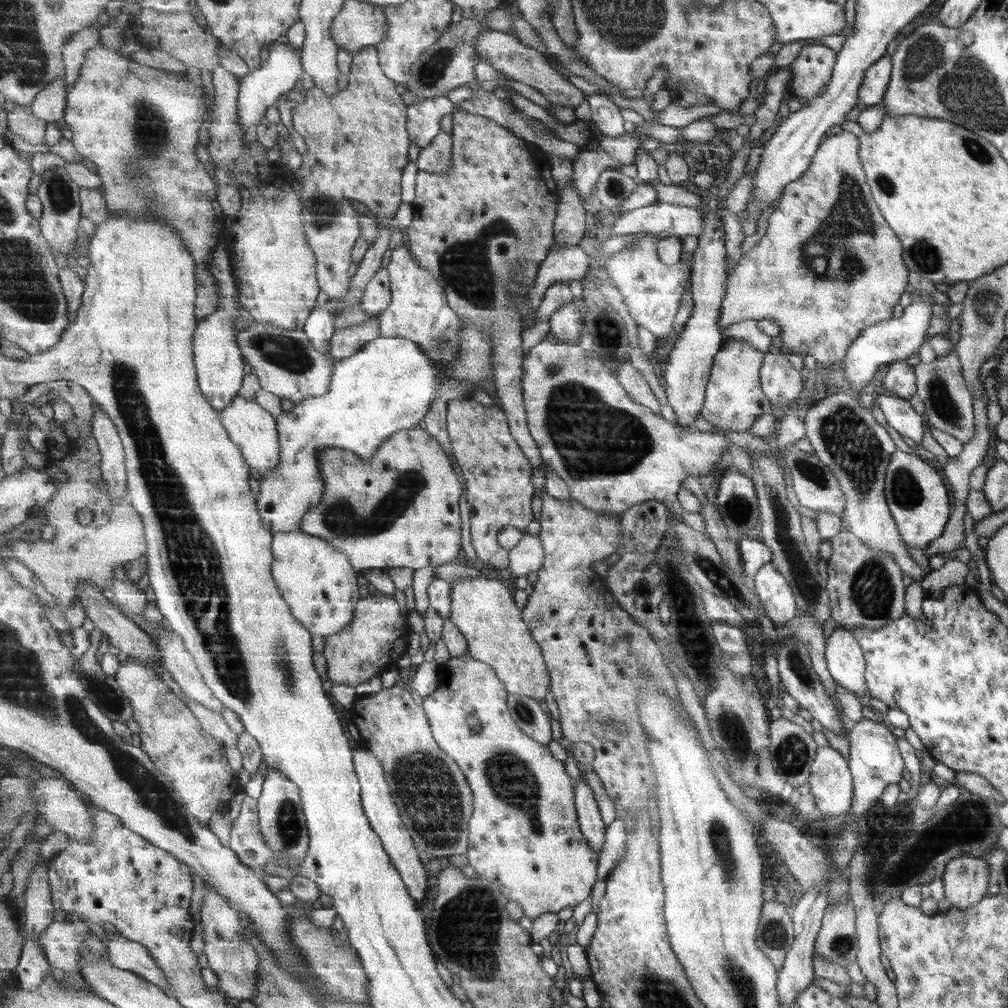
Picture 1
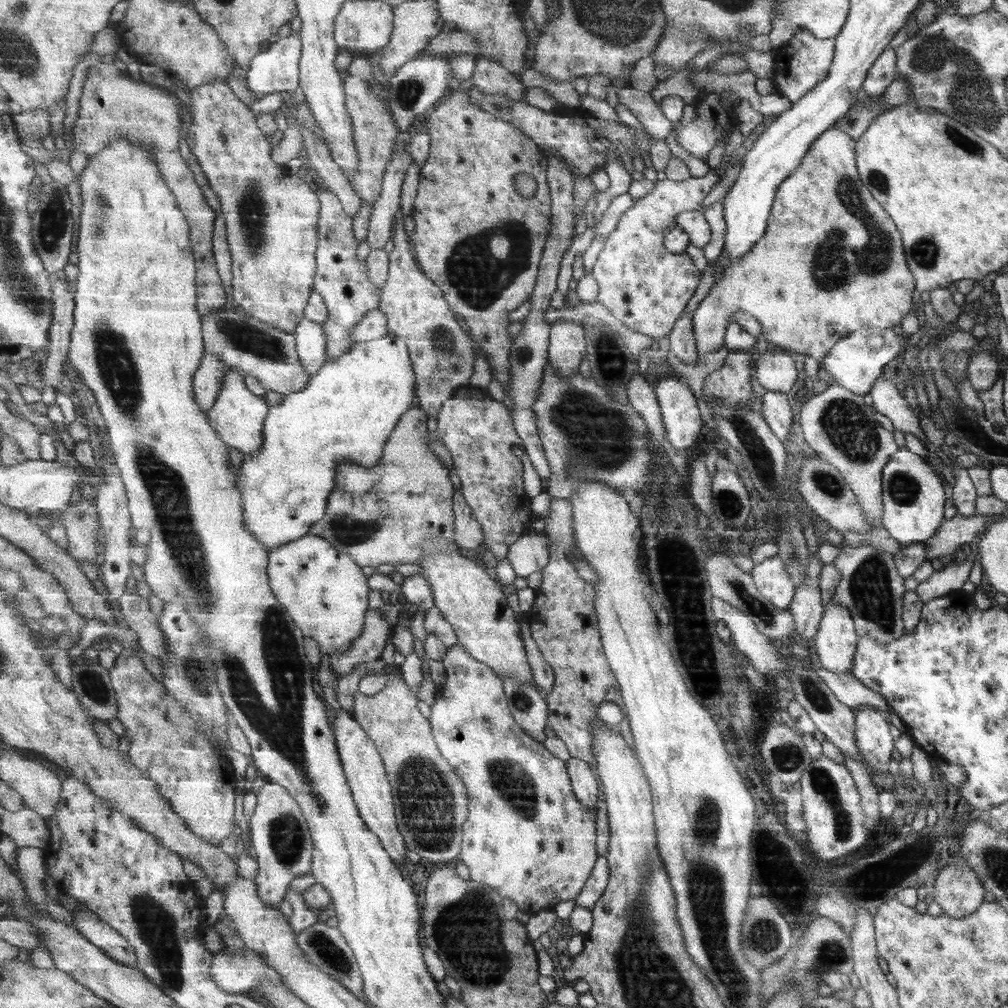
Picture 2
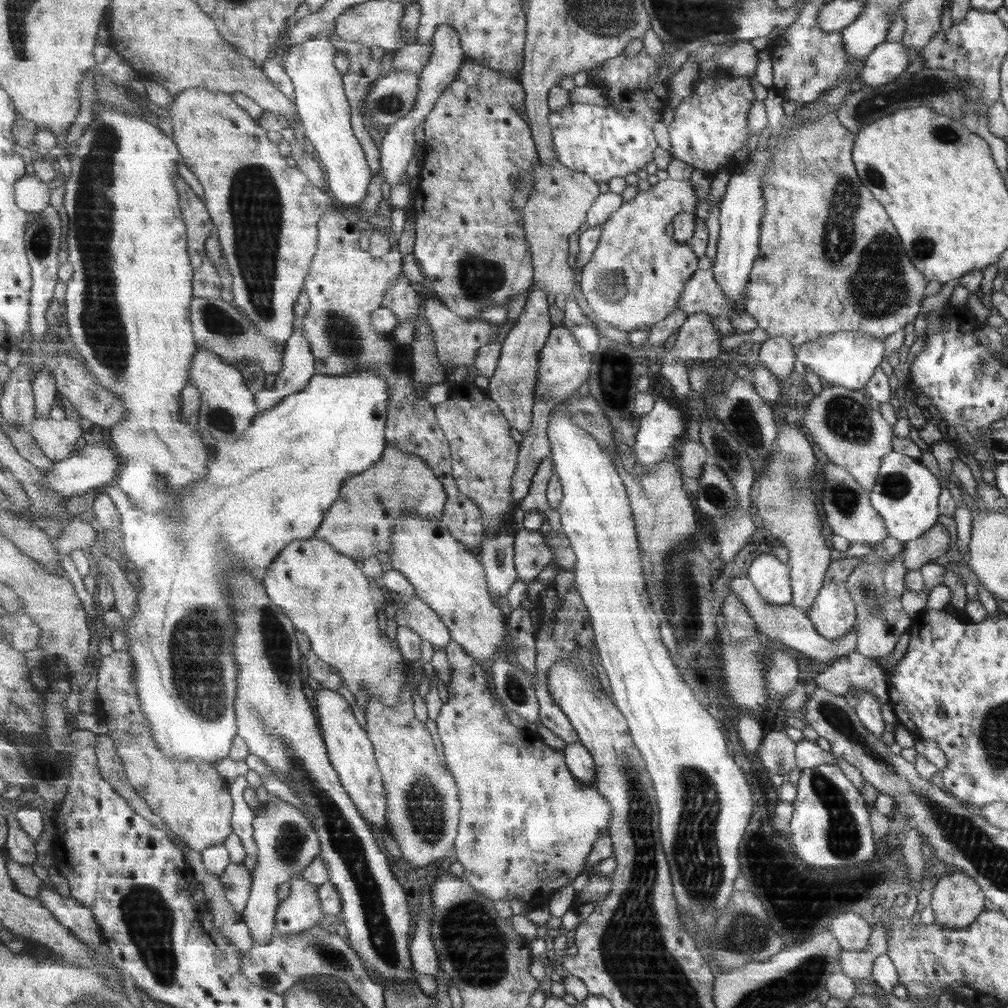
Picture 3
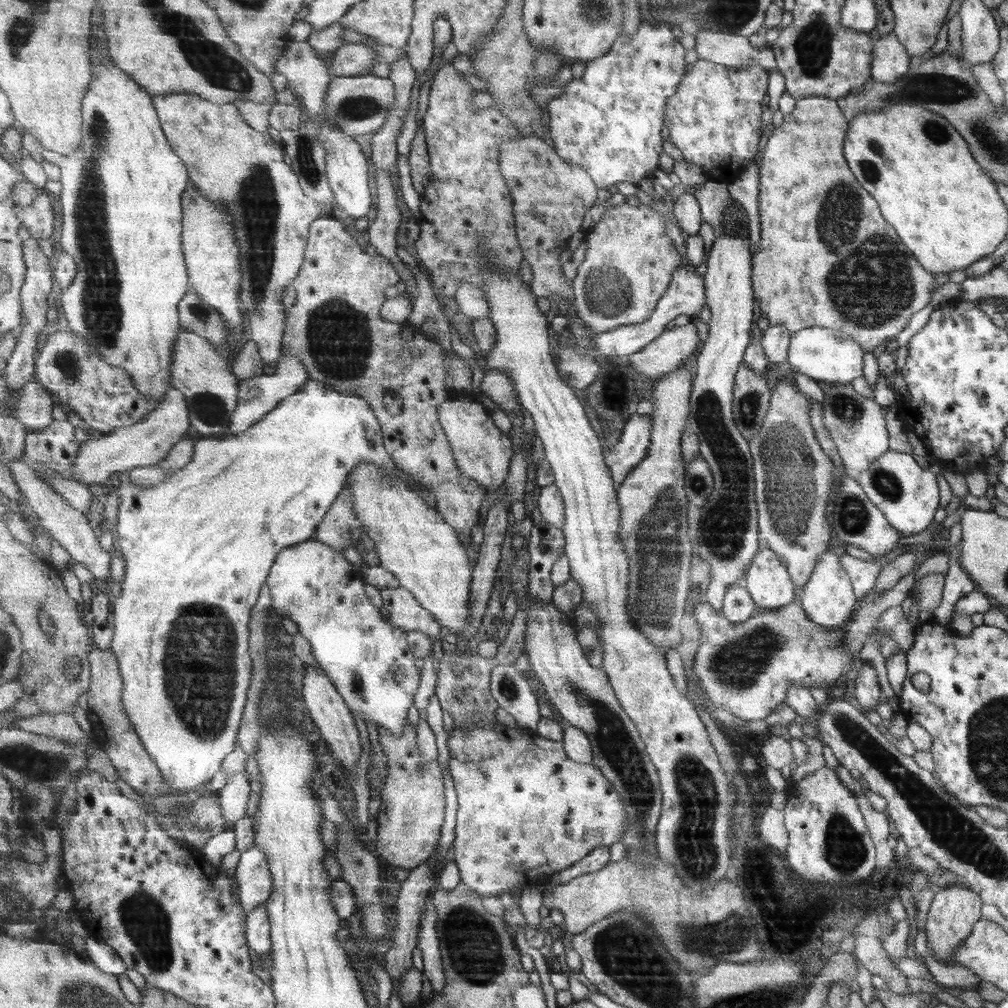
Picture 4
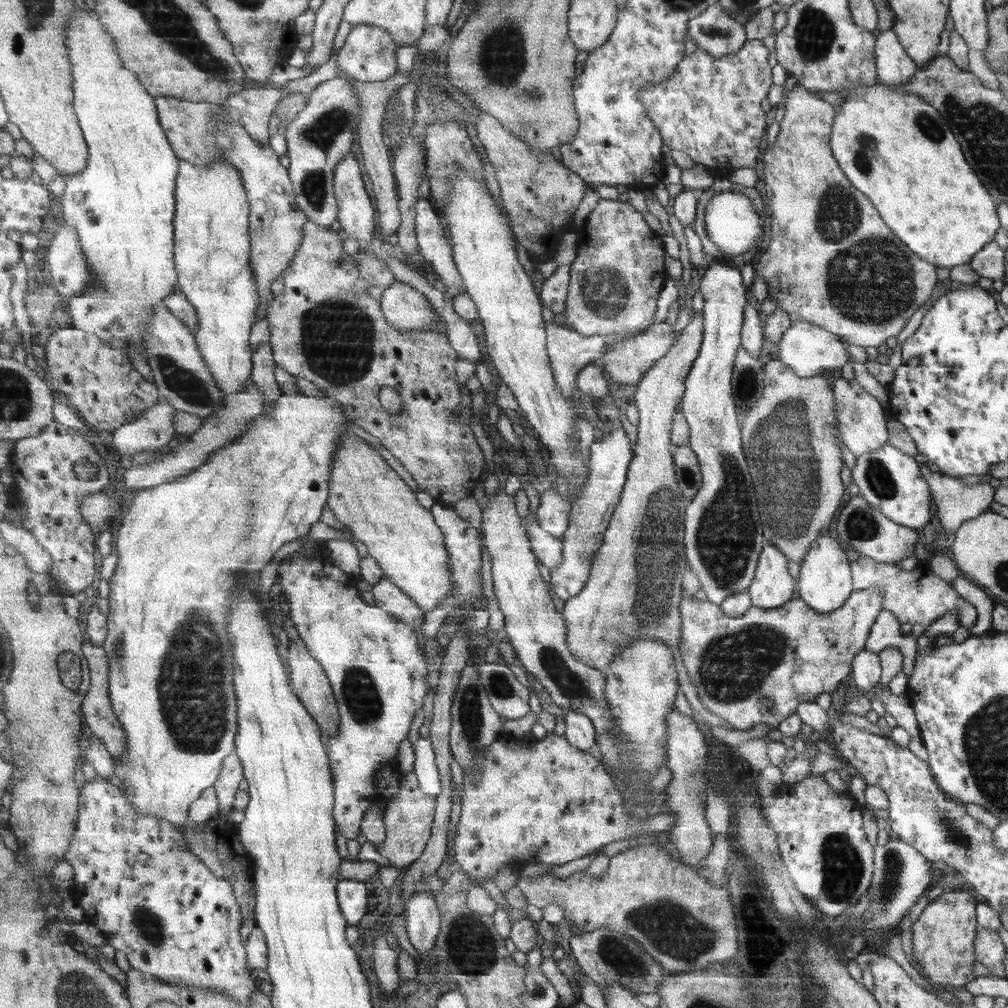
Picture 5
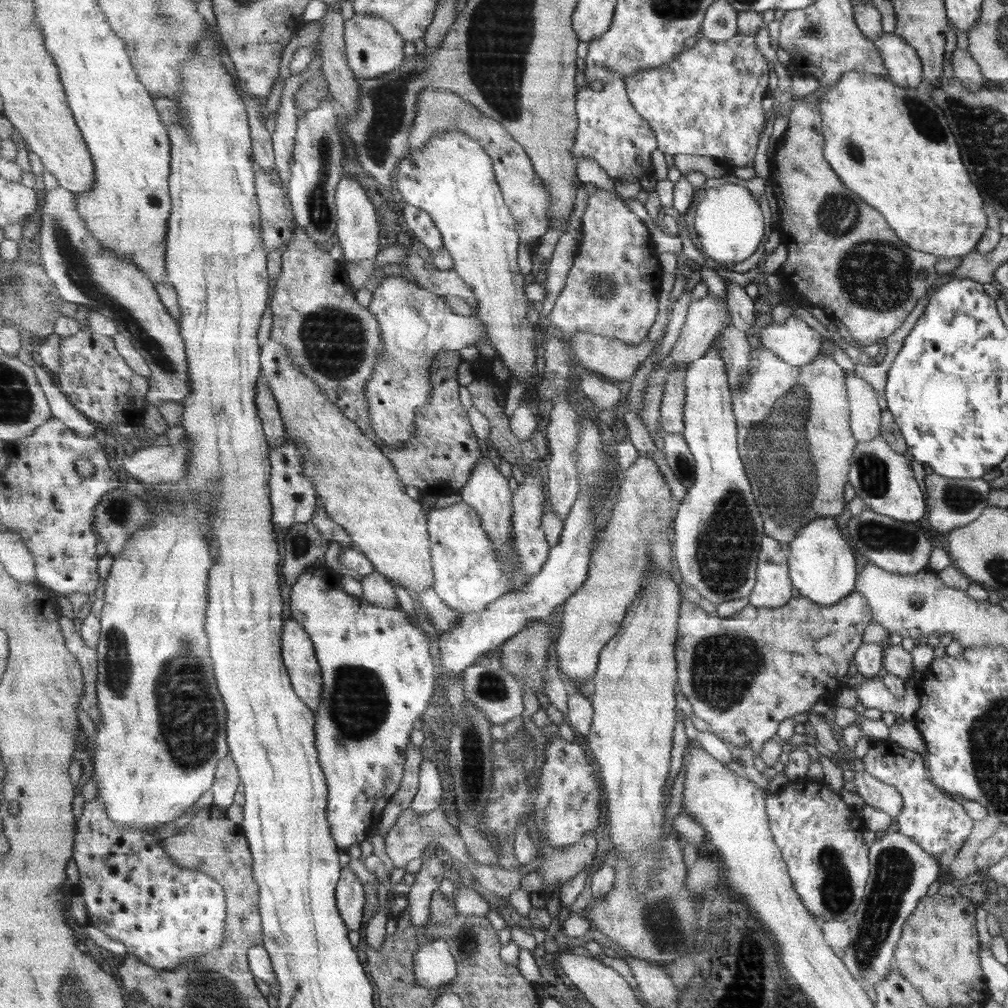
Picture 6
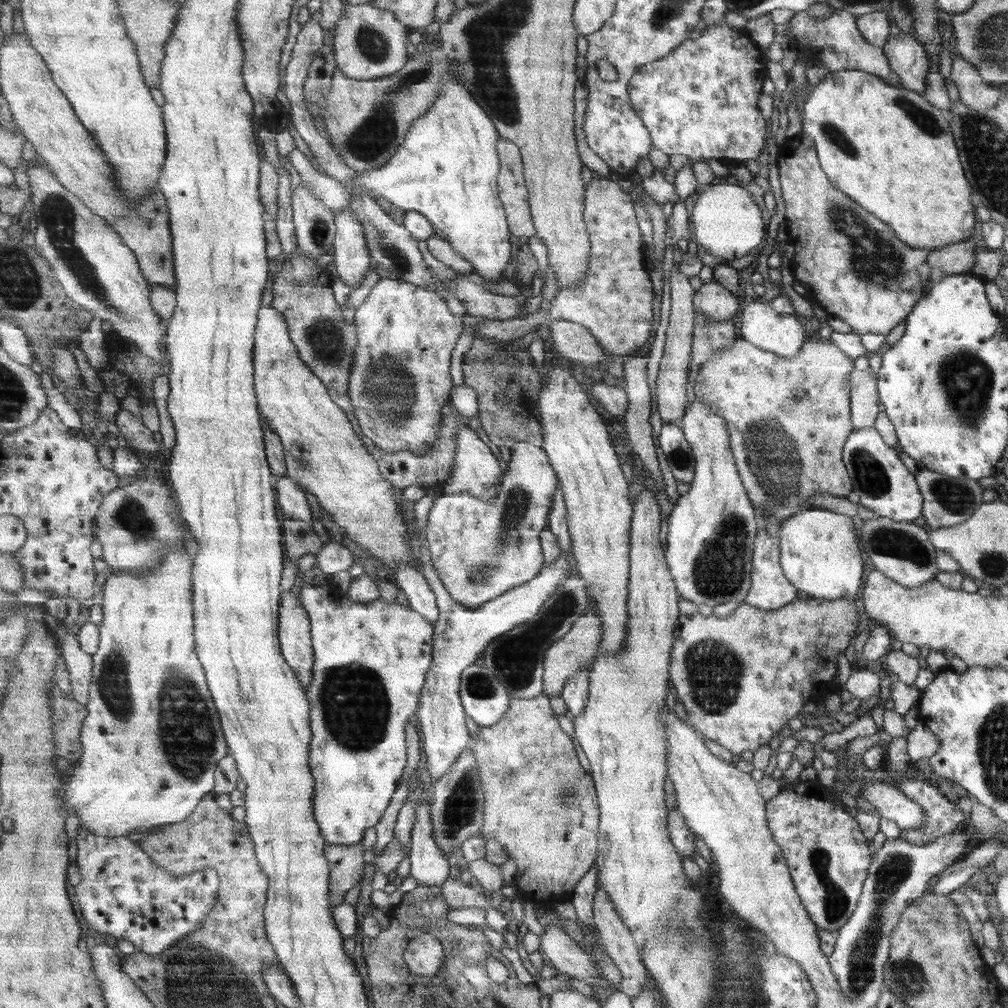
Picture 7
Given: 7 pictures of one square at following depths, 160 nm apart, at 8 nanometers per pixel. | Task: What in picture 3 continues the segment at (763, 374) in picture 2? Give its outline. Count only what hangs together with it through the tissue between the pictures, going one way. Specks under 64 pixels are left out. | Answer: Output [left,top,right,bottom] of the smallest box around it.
[758,336,794,380]

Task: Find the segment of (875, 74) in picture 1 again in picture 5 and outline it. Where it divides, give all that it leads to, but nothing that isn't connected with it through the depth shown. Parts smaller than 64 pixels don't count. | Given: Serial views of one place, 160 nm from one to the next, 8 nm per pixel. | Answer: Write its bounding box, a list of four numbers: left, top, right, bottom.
[873,29,917,86]

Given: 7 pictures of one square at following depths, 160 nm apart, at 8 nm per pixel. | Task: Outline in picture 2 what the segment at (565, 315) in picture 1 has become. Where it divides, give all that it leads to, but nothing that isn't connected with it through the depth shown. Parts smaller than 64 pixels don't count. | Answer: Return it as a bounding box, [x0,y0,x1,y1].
[548,319,587,377]

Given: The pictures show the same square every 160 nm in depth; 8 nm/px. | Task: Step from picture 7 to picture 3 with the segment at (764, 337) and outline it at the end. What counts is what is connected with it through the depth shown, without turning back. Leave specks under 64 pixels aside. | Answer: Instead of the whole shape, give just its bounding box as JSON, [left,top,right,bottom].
[794,331,883,389]

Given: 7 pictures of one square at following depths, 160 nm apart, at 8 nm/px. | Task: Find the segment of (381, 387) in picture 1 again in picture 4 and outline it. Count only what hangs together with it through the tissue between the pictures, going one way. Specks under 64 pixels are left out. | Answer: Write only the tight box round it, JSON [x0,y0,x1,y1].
[111,377,422,794]

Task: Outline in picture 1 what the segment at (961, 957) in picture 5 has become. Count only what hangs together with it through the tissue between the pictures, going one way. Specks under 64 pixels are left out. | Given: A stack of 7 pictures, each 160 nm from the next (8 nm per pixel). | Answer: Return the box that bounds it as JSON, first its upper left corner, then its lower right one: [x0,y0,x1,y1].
[942,855,989,910]

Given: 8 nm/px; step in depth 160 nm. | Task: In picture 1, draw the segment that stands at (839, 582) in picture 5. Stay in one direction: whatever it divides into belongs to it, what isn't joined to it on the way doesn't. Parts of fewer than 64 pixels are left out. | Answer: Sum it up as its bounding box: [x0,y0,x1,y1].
[824,624,870,706]

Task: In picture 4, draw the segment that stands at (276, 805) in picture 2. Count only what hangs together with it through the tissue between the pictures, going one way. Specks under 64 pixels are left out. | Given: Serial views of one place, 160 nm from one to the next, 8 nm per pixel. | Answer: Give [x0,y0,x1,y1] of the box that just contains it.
[246,904,272,960]

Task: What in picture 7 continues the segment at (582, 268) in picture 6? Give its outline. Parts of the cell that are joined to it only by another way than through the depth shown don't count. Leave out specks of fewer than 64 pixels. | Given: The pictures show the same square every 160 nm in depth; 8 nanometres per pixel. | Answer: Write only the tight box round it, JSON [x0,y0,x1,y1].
[350,175,655,456]

